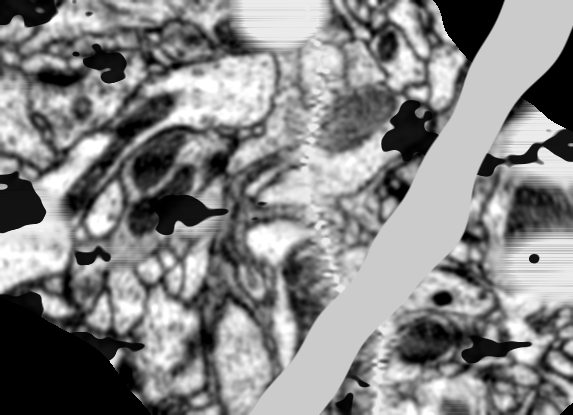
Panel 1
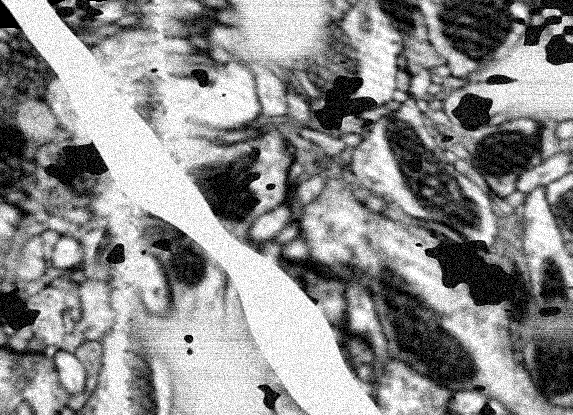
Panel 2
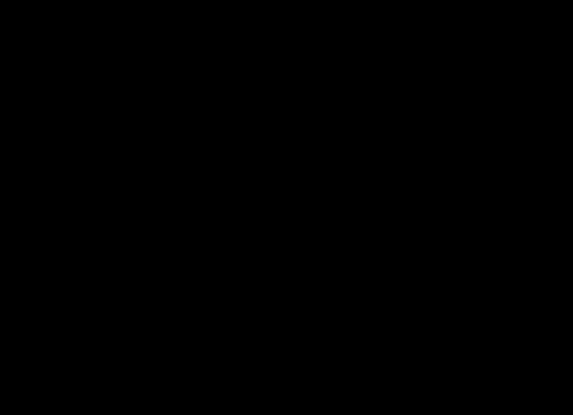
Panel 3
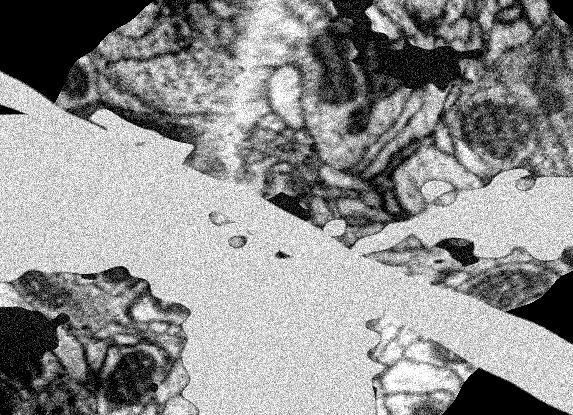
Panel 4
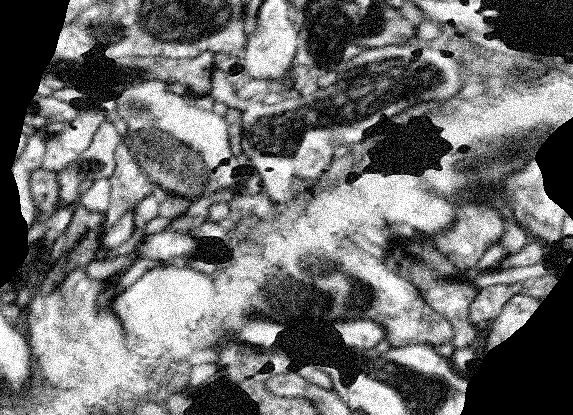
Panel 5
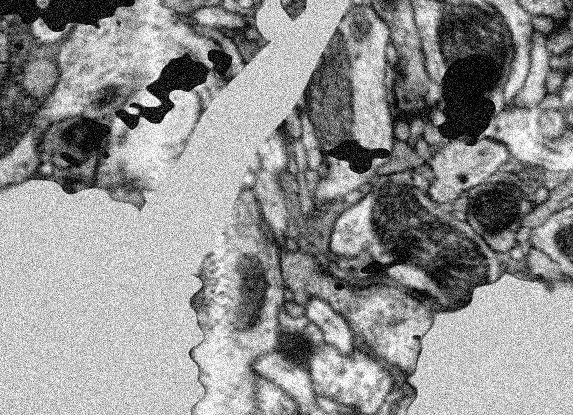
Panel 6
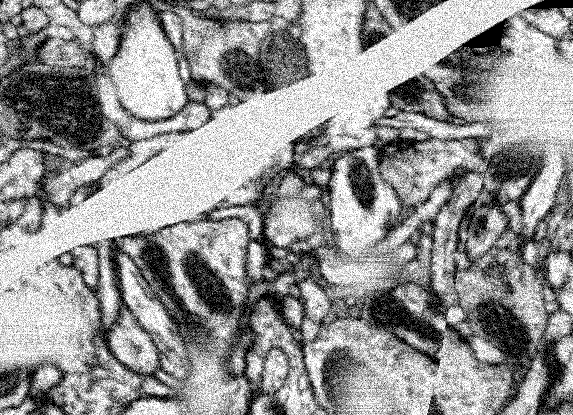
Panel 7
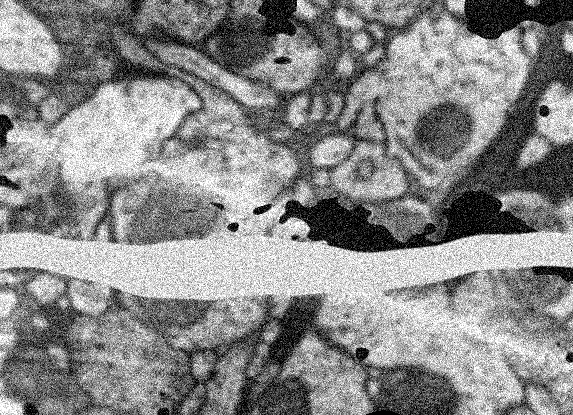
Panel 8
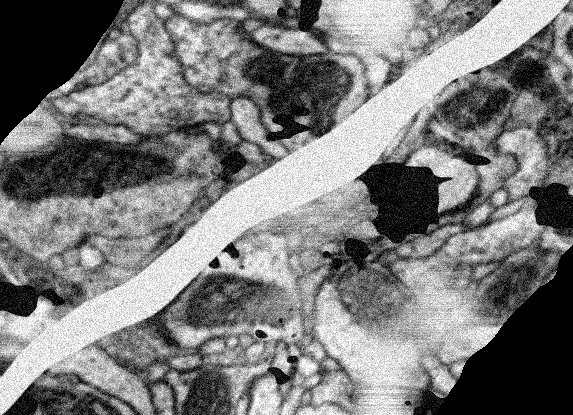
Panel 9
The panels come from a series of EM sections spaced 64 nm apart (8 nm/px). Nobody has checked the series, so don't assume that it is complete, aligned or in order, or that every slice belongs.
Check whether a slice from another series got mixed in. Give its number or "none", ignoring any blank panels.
8

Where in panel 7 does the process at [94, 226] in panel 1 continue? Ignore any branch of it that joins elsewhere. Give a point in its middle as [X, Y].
[138, 295]

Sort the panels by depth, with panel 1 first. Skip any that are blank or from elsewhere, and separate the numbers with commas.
1, 6, 5, 2, 9, 4, 7

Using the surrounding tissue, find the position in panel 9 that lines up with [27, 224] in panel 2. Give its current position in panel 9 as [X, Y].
[436, 23]

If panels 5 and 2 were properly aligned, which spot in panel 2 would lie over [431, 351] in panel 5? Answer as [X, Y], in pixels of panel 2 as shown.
[168, 398]

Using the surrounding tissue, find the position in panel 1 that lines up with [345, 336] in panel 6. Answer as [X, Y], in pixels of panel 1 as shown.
[192, 308]

